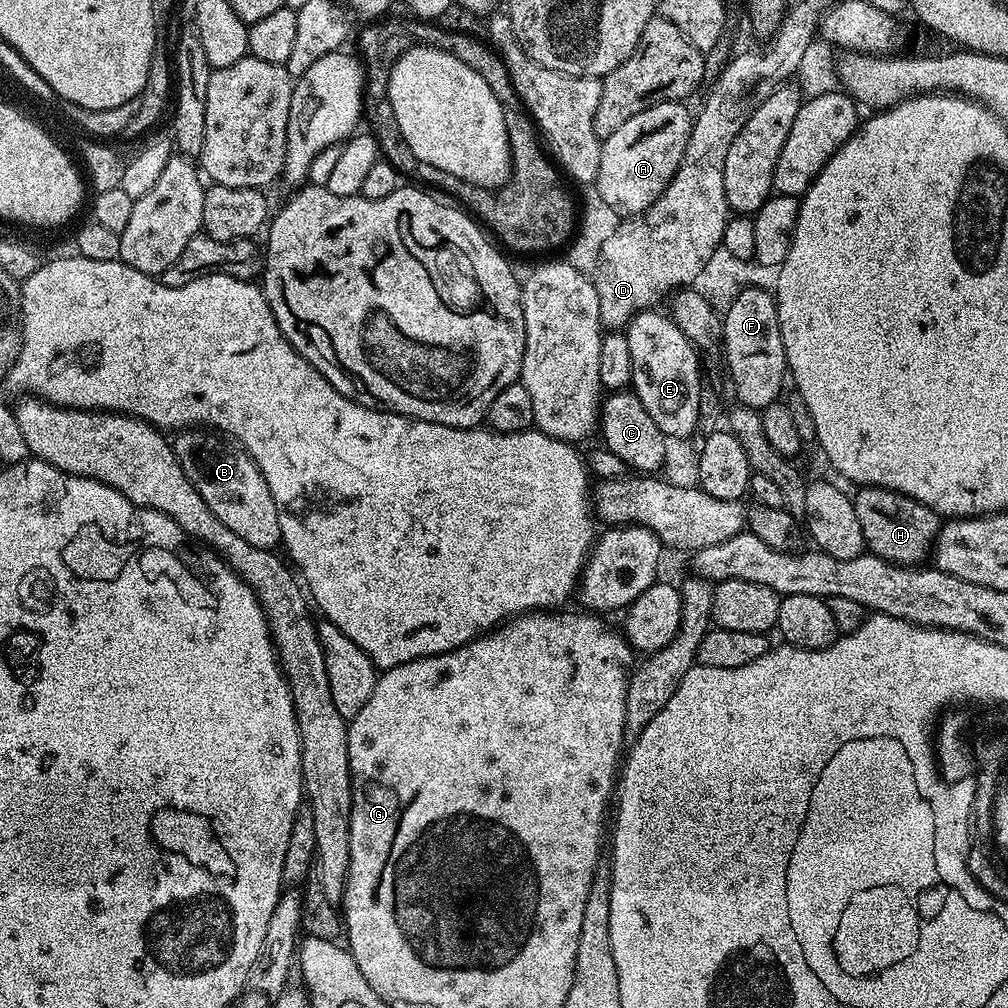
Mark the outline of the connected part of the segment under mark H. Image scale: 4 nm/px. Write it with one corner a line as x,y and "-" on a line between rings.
860,486
852,496
854,515
862,526
864,547
869,553
891,564
920,566
929,559
930,545
940,531
942,518
930,506
901,492
878,486

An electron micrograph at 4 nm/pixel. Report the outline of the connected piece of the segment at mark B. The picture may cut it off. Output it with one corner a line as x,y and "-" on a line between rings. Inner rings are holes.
204,426
177,431
175,436
171,446
178,462
186,478
202,494
202,502
214,510
218,522
230,526
238,538
246,538
250,546
275,549
281,543
278,506
274,494
270,494
270,486
266,486
266,478
262,478
262,470
258,470
247,452
227,435

